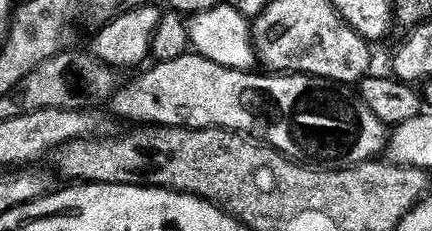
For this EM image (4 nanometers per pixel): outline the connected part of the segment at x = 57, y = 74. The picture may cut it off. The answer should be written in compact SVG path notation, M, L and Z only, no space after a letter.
M66 48L38 62L33 73L22 84L20 98L16 100L17 109L30 114L40 109L80 110L98 108L96 106L101 102L102 105L109 103L116 89L115 71L107 63L87 54L73 54Z

